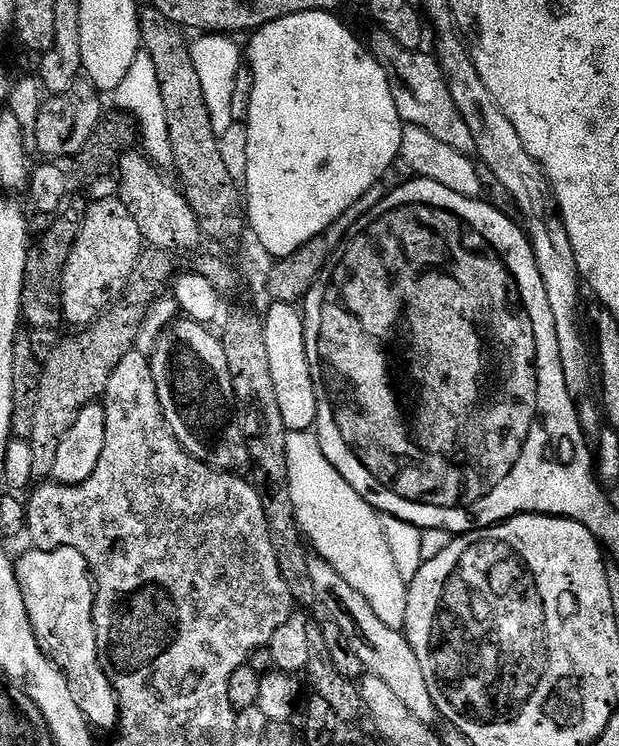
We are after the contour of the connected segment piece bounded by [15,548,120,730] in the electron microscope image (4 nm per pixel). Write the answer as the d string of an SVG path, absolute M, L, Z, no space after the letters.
M53 548L50 552L31 551L21 560L17 559L15 565L16 577L20 579L20 589L24 591L24 600L28 603L36 635L40 638L56 636L57 646L64 651L63 671L71 674L68 684L76 693L80 708L88 708L89 725L96 730L115 729L120 719L120 705L116 699L116 689L102 663L102 648L97 643L94 615L96 589L88 559L73 548Z

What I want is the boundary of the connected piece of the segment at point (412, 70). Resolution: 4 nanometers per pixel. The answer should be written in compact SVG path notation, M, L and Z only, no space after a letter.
M398 42L390 46L392 60L383 60L380 65L388 76L388 84L392 87L394 106L398 110L401 121L405 125L426 130L426 134L434 134L438 142L446 142L446 146L454 146L454 150L465 154L472 154L477 151L474 140L474 133L466 124L466 119L450 98L450 90L446 86L446 78L442 74L440 64L435 55L427 51L417 50L411 52Z

